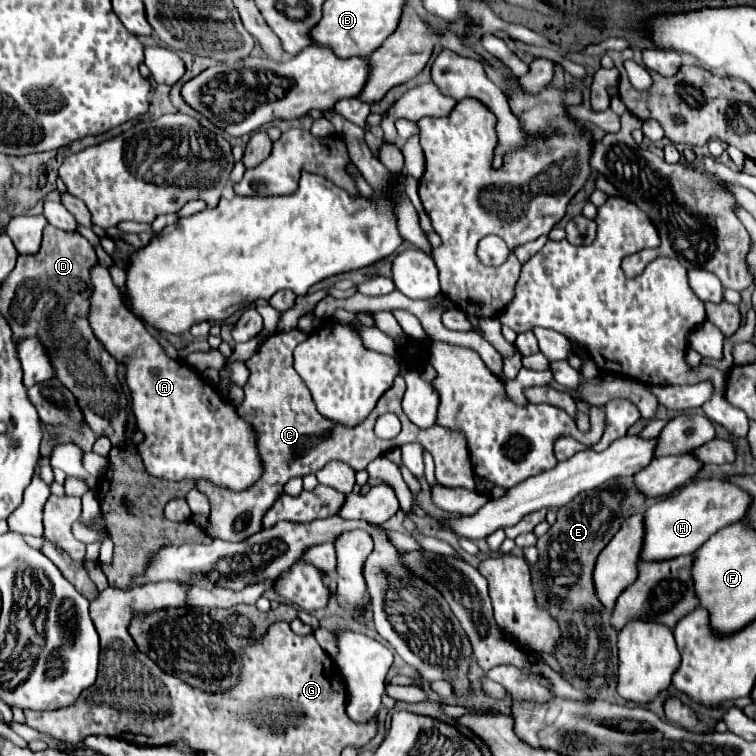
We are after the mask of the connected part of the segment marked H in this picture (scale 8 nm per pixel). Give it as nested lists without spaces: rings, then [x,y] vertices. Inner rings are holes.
[[[705,478],[691,482],[669,498],[661,498],[645,512],[645,536],[641,548],[643,562],[663,562],[673,560],[677,556],[689,556],[707,540],[711,534],[719,532],[721,528],[741,520],[749,508],[751,498],[747,492],[721,480],[721,478]]]

